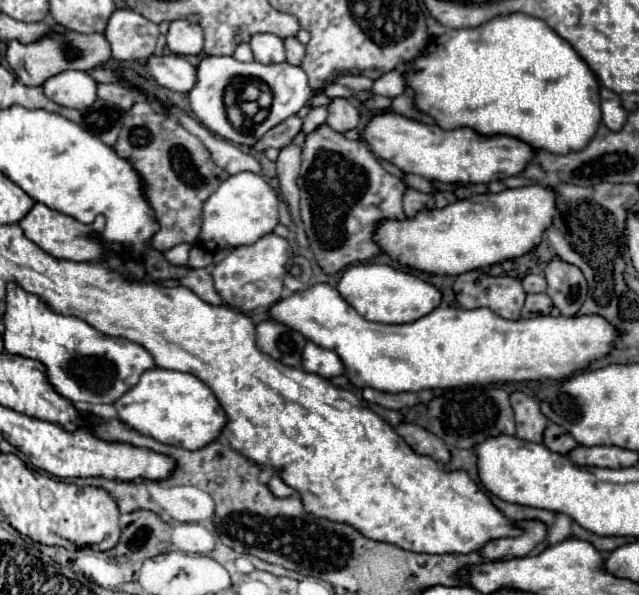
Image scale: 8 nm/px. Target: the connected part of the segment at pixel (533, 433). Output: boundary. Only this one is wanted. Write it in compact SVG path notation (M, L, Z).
M513 392L509 396L513 412L515 412L515 422L517 422L517 438L527 440L527 442L541 442L543 440L543 430L549 424L549 420L541 414L539 404L535 406L535 398L523 394L523 392Z

